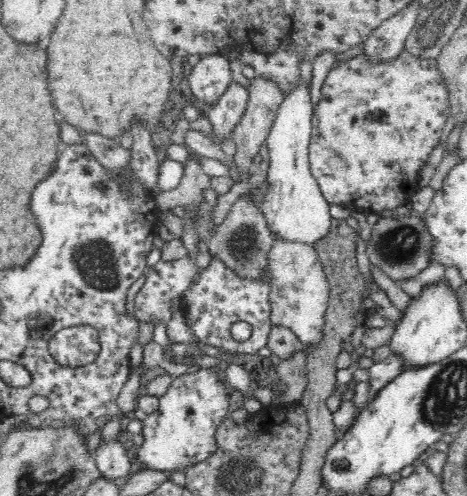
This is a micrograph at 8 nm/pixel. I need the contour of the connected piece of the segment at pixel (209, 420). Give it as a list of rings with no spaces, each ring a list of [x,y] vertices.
[[[198,370],[194,374],[184,374],[176,378],[168,392],[160,396],[158,412],[142,418],[144,422],[144,444],[138,448],[136,466],[152,470],[174,470],[176,466],[194,466],[196,462],[208,458],[216,444],[216,428],[228,418],[230,394],[226,386],[218,380],[218,370]]]

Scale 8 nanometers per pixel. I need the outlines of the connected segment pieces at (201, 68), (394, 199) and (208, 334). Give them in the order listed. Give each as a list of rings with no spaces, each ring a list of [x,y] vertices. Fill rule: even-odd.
[[[204,54],[204,58],[192,68],[192,72],[186,78],[198,102],[202,104],[206,102],[214,106],[232,80],[230,60],[224,54],[216,54],[216,56]]]
[[[402,48],[398,56],[390,58],[374,60],[364,52],[350,60],[334,62],[322,90],[322,102],[314,108],[312,140],[308,142],[310,172],[322,196],[330,206],[348,206],[350,210],[366,210],[378,216],[404,206],[420,190],[418,172],[426,164],[430,152],[438,148],[450,116],[450,90],[436,58],[420,58]]]
[[[212,256],[210,264],[202,270],[200,278],[190,282],[188,290],[182,292],[182,298],[186,298],[188,308],[182,308],[186,324],[192,328],[194,336],[200,344],[226,348],[232,352],[248,352],[256,356],[266,344],[268,336],[272,332],[272,302],[270,302],[270,286],[272,286],[272,274],[268,270],[268,264],[262,268],[258,276],[238,276],[234,268],[230,268],[220,256]],[[234,322],[248,322],[252,326],[250,340],[236,342],[230,334],[230,328]]]

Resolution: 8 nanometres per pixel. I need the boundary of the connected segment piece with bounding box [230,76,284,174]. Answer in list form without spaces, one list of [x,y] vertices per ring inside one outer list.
[[[254,76],[250,80],[250,100],[248,100],[248,108],[242,116],[242,120],[238,122],[238,126],[232,130],[230,140],[236,142],[238,146],[238,154],[234,156],[236,166],[240,172],[246,174],[256,174],[258,172],[258,164],[254,162],[254,156],[258,156],[260,146],[266,142],[270,128],[274,126],[276,120],[276,112],[280,110],[280,104],[284,102],[284,92],[280,88],[280,84],[274,78],[264,78],[264,76]]]

